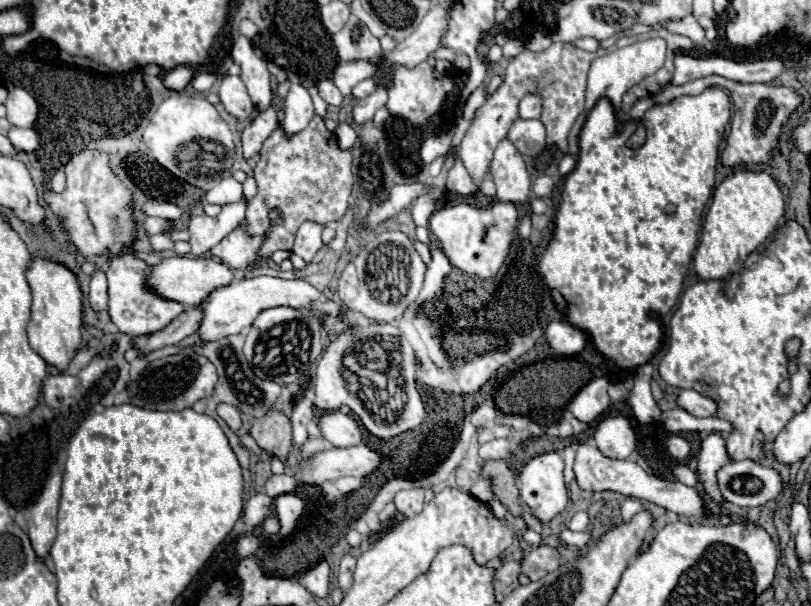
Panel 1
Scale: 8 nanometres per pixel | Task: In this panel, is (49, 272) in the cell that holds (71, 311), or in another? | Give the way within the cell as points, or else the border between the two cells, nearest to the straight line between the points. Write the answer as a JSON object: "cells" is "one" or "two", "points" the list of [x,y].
{"cells":"one","points":[[60,292]]}

